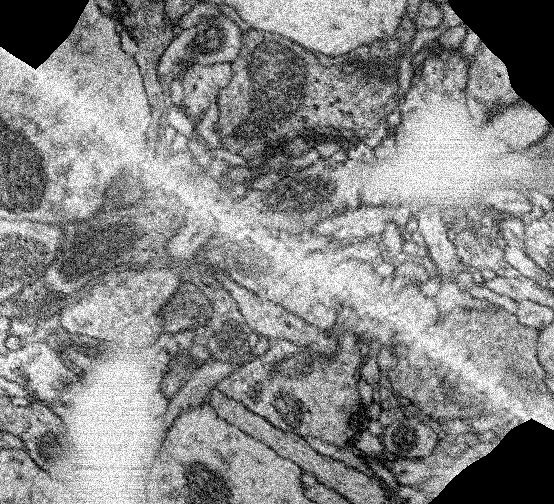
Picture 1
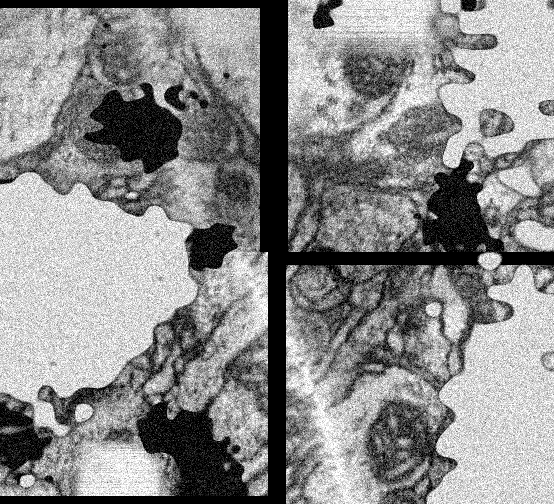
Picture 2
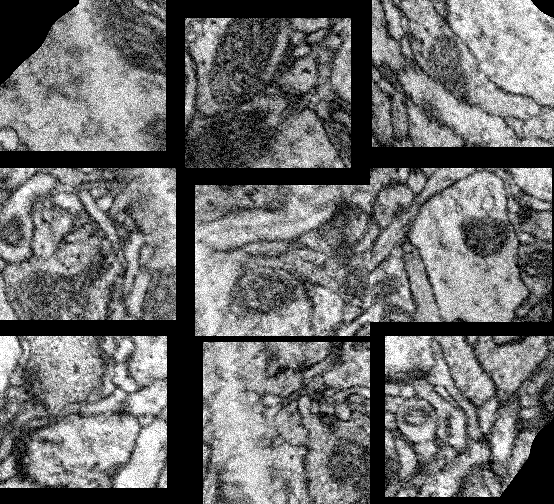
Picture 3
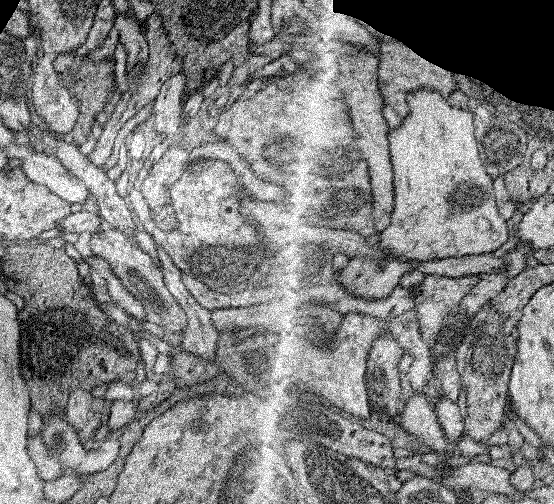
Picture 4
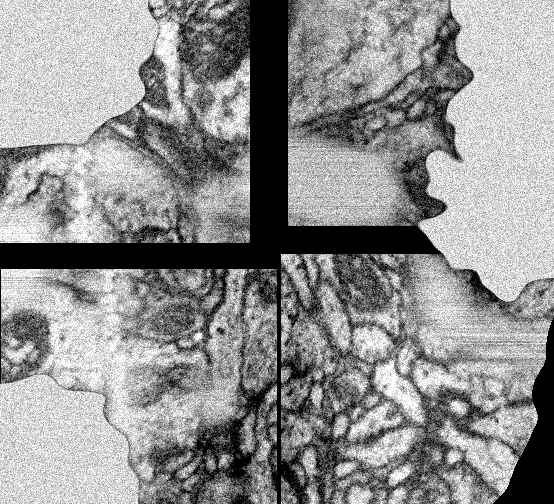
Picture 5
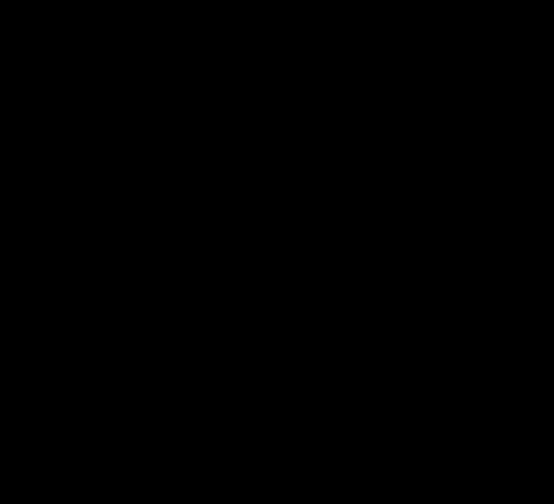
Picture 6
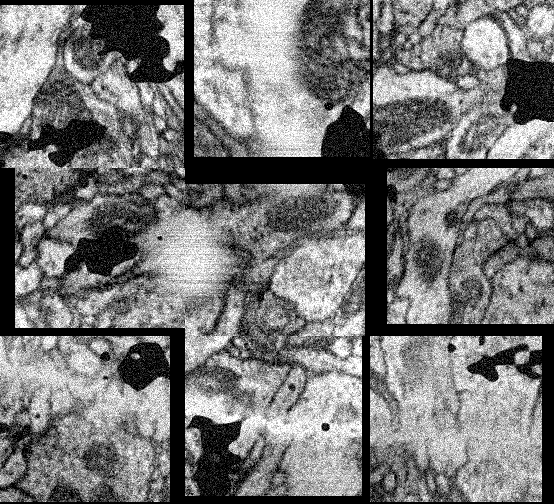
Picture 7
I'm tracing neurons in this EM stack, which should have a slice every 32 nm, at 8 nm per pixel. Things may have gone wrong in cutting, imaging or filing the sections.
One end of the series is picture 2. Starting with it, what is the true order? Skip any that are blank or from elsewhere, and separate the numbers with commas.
2, 5, 7, 1, 3, 4

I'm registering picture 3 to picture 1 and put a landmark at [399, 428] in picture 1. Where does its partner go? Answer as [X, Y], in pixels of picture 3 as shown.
[406, 413]

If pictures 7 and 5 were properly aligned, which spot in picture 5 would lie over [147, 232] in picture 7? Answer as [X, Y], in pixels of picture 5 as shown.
[333, 270]

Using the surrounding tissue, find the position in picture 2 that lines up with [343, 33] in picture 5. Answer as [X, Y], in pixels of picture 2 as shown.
[297, 21]

